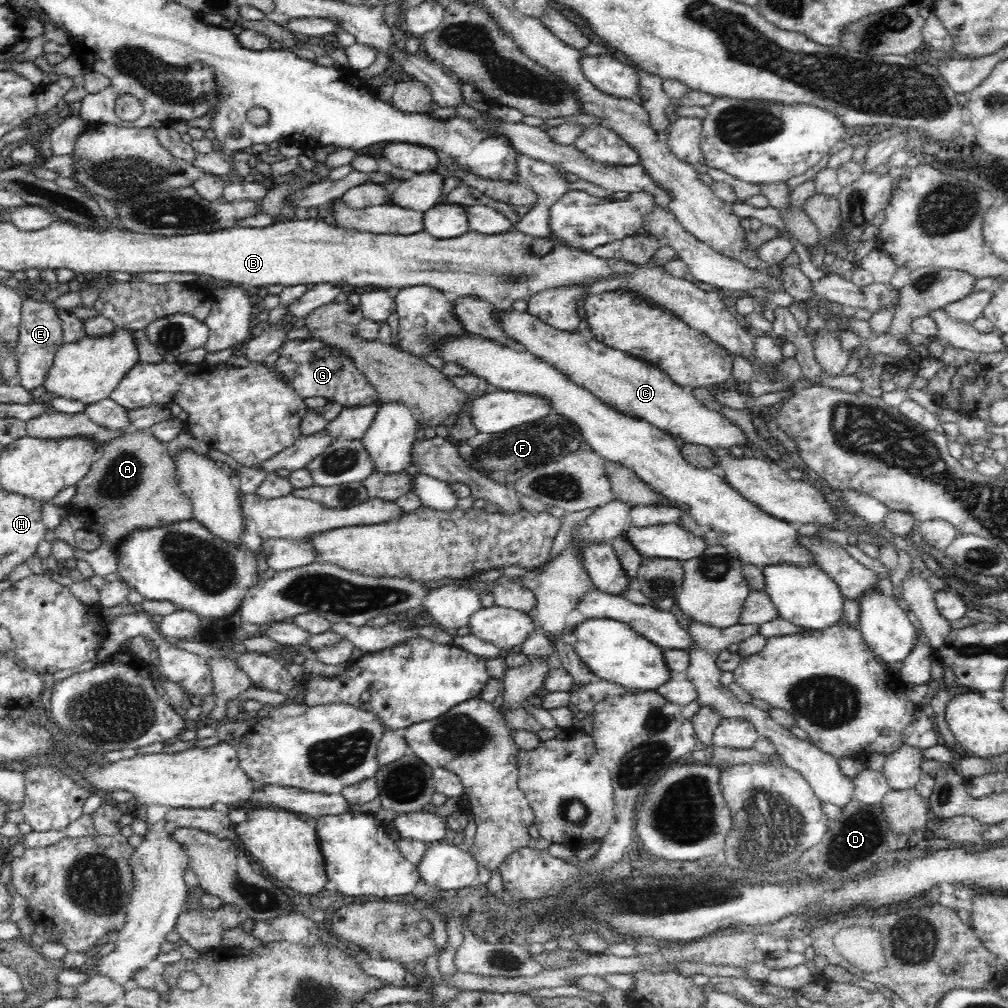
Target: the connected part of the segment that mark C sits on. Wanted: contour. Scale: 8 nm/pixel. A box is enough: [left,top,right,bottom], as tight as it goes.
[496,310,750,449]

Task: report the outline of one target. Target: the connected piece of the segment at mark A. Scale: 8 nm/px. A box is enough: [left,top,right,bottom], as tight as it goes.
[64,429,193,552]

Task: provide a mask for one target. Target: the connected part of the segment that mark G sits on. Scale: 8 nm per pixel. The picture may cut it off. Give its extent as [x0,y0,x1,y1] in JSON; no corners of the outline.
[271,337,379,407]

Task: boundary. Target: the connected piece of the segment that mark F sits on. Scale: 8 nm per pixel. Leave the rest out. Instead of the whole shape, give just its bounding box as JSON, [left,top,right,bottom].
[454,411,584,487]

